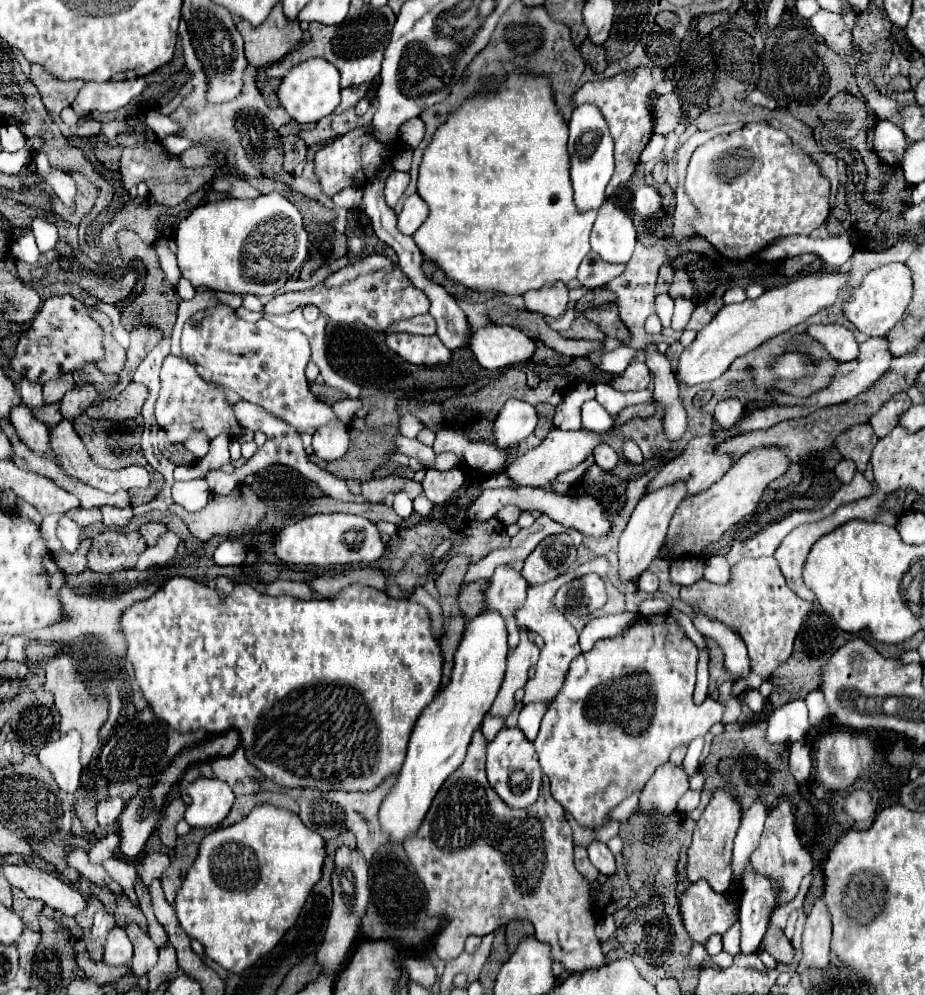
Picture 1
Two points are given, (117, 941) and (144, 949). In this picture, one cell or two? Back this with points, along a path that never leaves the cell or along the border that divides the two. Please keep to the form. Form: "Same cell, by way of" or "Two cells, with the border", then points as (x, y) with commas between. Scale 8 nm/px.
Two cells, with the border (125, 928), (126, 934), (128, 935), (128, 938), (130, 938), (133, 944), (133, 958), (130, 966)

